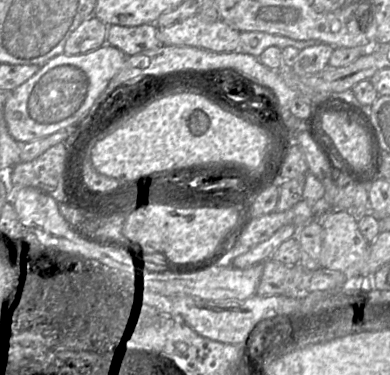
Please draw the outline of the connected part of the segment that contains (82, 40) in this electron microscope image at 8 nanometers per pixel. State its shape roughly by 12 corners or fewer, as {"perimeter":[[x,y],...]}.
{"perimeter":[[84,20],[64,46],[67,55],[84,54],[107,42],[108,25]]}

